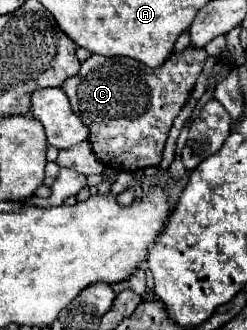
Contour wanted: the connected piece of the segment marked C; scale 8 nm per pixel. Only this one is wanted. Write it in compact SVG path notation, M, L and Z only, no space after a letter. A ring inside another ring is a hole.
M188 46L184 52L172 54L162 66L148 68L132 58L92 54L82 62L80 72L64 82L62 90L76 116L90 130L88 142L106 168L116 172L136 172L156 166L162 160L172 122L190 98L206 56L204 48ZM196 56L202 56L202 62L196 60Z

